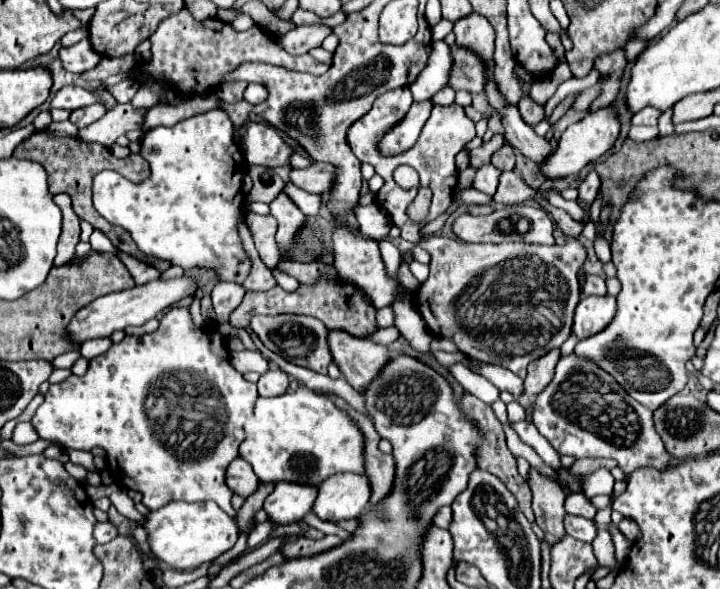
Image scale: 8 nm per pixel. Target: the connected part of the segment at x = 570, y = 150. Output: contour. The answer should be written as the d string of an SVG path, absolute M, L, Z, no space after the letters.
M613 106L589 112L583 120L579 120L577 124L569 126L563 132L557 150L549 156L549 160L543 164L543 168L539 172L549 180L581 172L589 162L595 162L599 156L603 156L607 150L613 148L613 144L619 136L619 130L621 130L621 124L619 124L619 118L617 118L617 112Z

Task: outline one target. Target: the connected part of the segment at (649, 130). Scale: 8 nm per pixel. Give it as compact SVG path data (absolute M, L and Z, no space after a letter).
M633 126L629 130L629 138L637 140L637 142L645 142L645 140L651 140L651 138L657 138L657 136L659 136L657 126Z

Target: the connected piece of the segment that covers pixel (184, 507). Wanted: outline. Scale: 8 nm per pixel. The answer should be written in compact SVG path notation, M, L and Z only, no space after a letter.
M171 502L147 516L145 530L149 534L151 552L157 560L175 570L195 570L231 550L239 538L237 520L227 516L215 502Z

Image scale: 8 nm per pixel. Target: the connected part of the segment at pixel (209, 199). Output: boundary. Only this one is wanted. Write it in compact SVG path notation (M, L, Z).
M215 108L193 118L187 118L171 128L157 126L145 132L141 140L141 156L151 164L151 178L133 184L113 170L103 170L93 178L93 206L95 210L113 226L125 228L137 242L139 250L169 260L171 264L189 268L215 268L221 280L241 284L251 270L251 260L247 258L241 238L237 234L237 218L241 206L245 206L245 196L241 192L243 176L247 174L247 160L241 148L233 140L233 124L229 116Z

